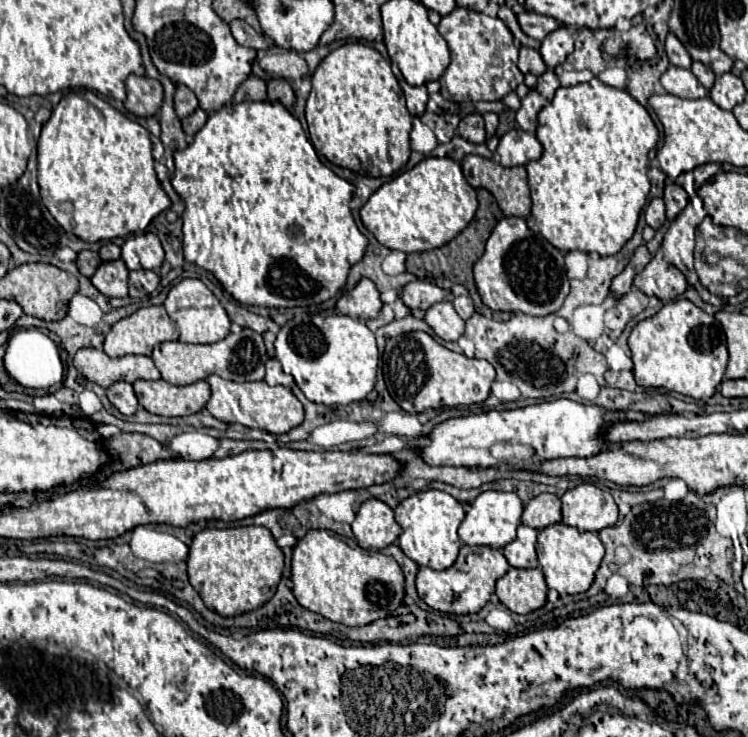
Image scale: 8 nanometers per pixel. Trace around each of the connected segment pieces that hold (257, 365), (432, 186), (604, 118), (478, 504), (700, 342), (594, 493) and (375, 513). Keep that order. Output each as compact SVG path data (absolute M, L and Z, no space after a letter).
M244 328L240 334L228 334L224 340L214 344L184 344L184 342L162 342L154 348L152 360L162 374L162 380L184 386L198 380L206 380L206 376L216 374L226 380L234 382L248 382L248 380L262 380L264 378L264 364L268 360L262 336L254 330Z
M430 156L382 184L362 206L360 218L382 246L410 254L448 244L468 226L476 208L476 190L464 180L460 164L452 158Z
M592 78L590 82L584 84L576 84L570 88L558 88L552 102L548 102L540 112L538 112L538 132L536 138L538 142L544 146L544 152L538 160L528 162L526 170L528 170L528 182L530 182L530 194L532 194L532 230L538 232L540 236L544 236L550 244L554 244L562 254L568 254L572 250L580 250L586 254L600 254L600 256L614 256L622 250L622 246L626 244L626 240L630 240L630 236L634 234L634 228L638 224L640 212L646 206L648 200L648 192L650 192L650 180L646 176L648 172L648 152L656 146L658 142L658 128L654 126L648 110L644 106L640 106L626 90L618 90L612 86L602 84L598 78Z
M498 490L482 492L466 510L466 518L462 520L458 530L460 540L462 544L472 544L472 546L502 548L516 538L520 516L522 516L522 500L514 492L498 492Z
M682 298L672 304L666 304L658 314L638 322L628 338L628 346L632 350L632 362L634 362L634 378L638 386L644 388L666 388L680 392L684 396L692 396L696 400L708 400L718 384L722 382L726 364L728 364L728 350L726 350L726 336L722 330L722 324L694 306L690 300Z
M578 484L562 496L562 522L580 532L600 532L614 526L618 520L618 506L610 492L596 484Z
M368 498L352 522L352 532L362 548L382 550L398 540L402 528L394 520L394 512L388 504L378 498Z

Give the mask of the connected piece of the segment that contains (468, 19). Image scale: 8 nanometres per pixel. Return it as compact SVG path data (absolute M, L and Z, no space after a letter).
M454 8L446 14L438 32L444 36L450 48L450 66L438 80L442 84L442 96L454 102L480 102L480 100L502 100L508 92L522 84L524 74L518 70L518 48L508 26L500 18L490 18L482 12L468 8Z

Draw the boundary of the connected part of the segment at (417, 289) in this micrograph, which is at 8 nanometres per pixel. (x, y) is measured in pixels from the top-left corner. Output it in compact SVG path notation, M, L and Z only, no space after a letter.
M414 280L414 282L406 284L406 288L402 288L400 300L402 300L408 308L428 310L432 304L446 300L446 290L438 288L438 286L432 284L432 282Z

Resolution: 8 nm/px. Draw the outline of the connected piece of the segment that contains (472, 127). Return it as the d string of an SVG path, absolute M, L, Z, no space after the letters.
M468 114L460 126L458 126L458 134L474 144L486 144L486 126L484 126L484 118L482 114Z

